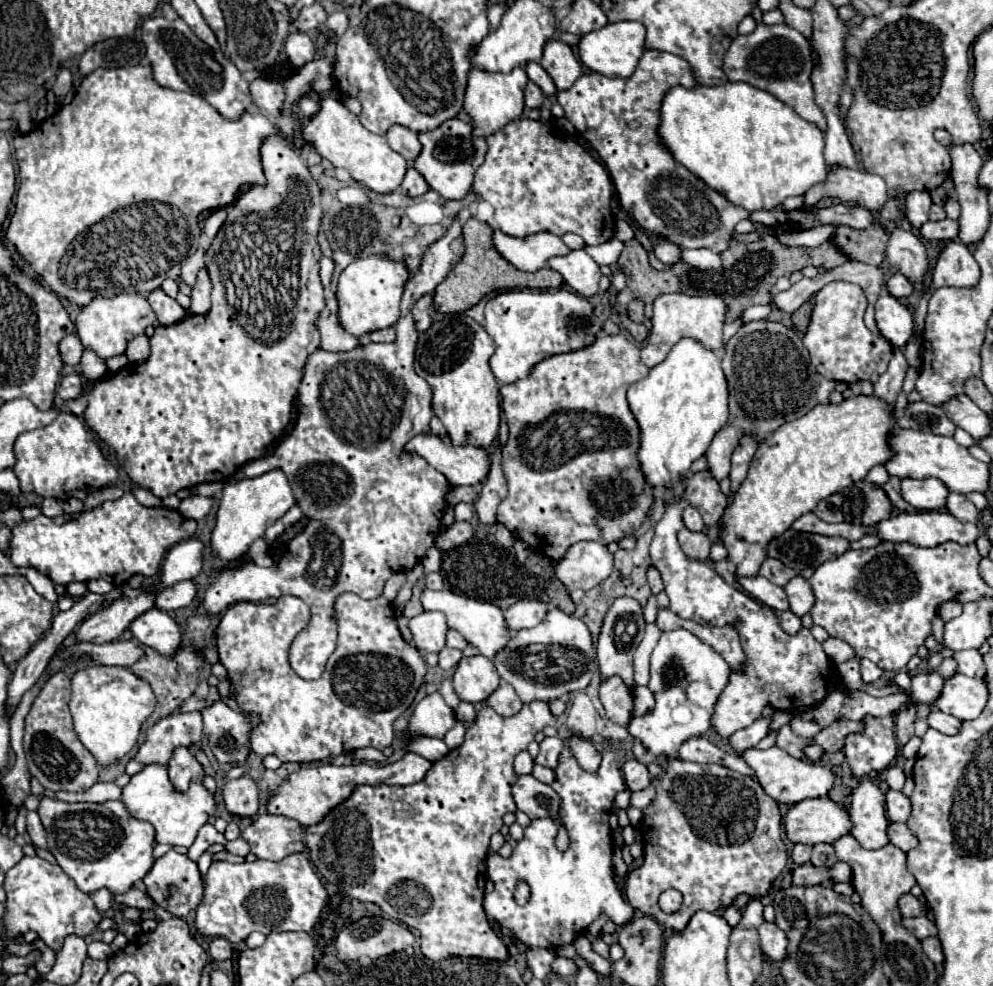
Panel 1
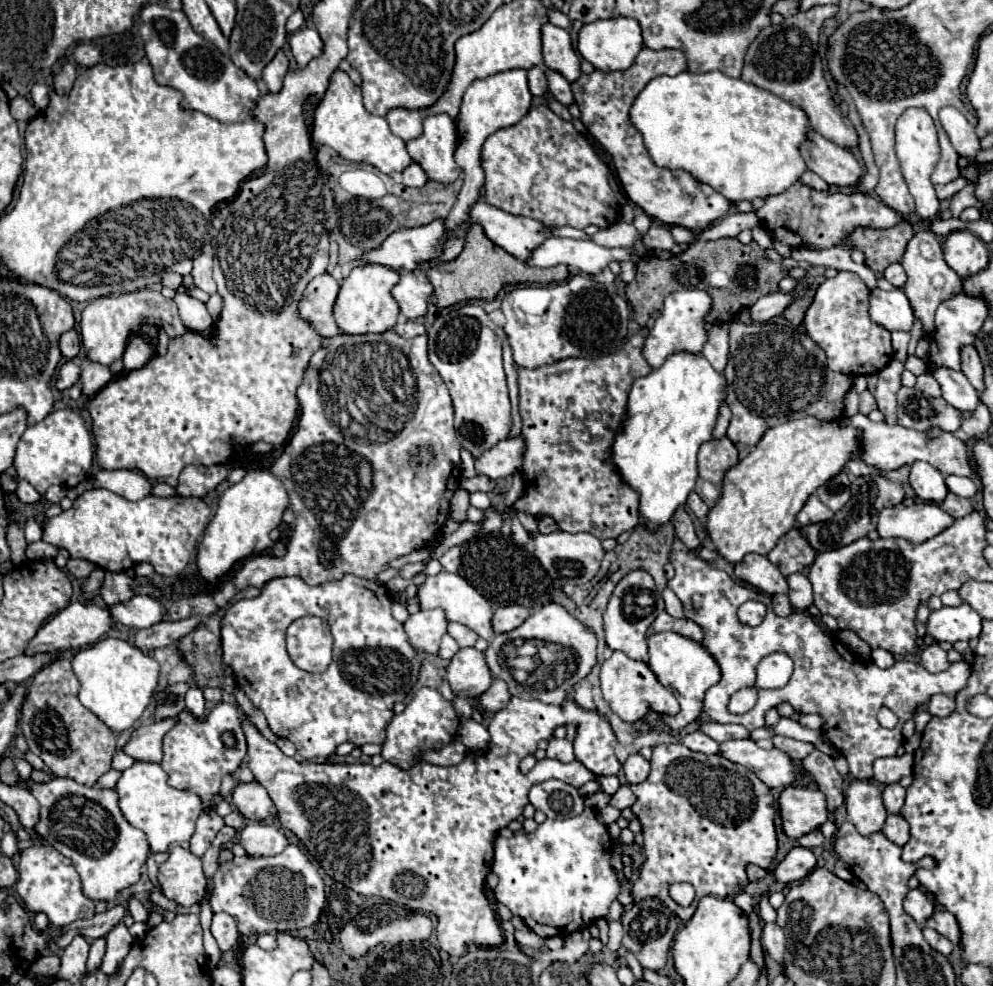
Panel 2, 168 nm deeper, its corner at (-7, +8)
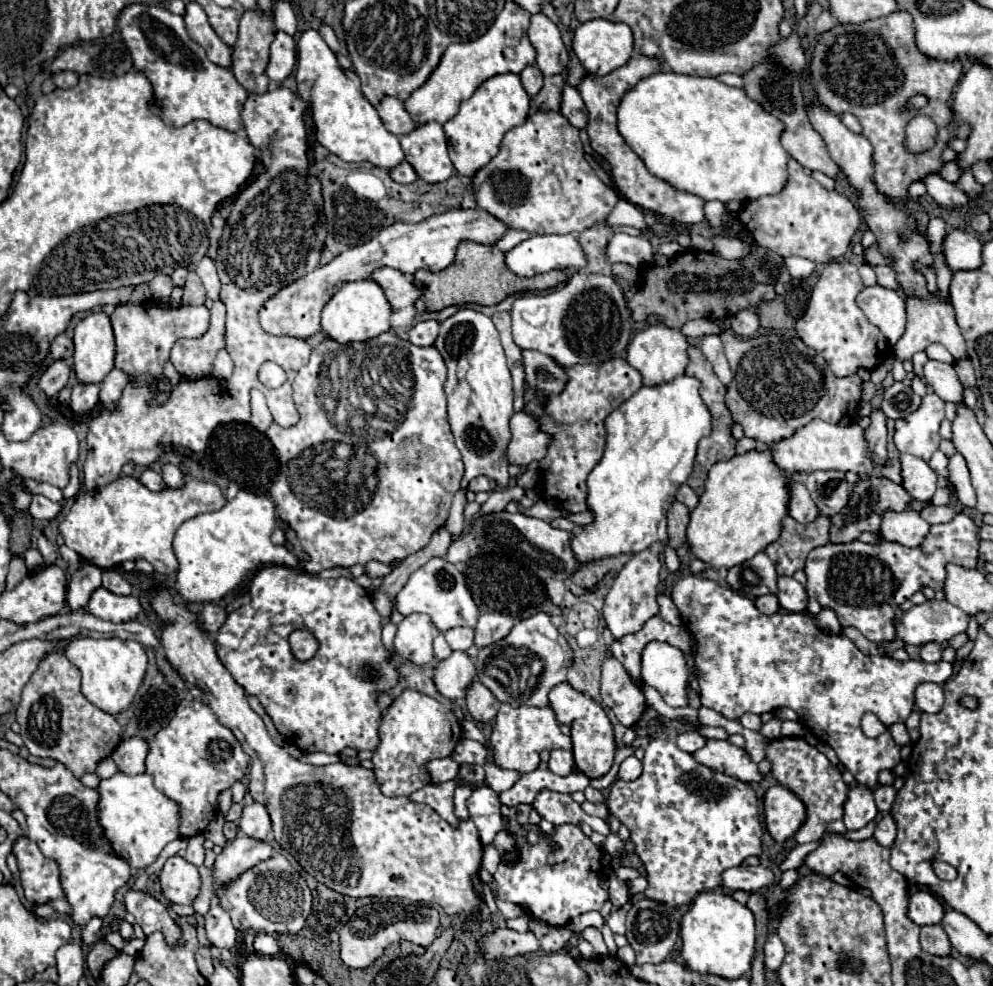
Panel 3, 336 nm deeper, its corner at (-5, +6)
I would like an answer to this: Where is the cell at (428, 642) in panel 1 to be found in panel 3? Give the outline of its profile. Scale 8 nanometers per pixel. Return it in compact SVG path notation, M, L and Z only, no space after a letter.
M412 613L398 623L394 649L402 659L412 661L414 665L428 665L434 661L432 641L436 635L438 629L428 615Z

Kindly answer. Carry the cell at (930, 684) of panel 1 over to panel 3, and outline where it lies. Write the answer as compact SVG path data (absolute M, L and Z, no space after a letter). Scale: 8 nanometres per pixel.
M932 641L932 643L926 643L920 647L920 657L926 661L926 663L936 663L942 659L942 645Z

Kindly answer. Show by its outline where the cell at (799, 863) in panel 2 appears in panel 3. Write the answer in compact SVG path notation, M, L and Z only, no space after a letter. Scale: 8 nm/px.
M732 867L732 869L726 869L722 875L720 875L720 885L730 889L730 891L736 891L736 889L742 889L742 891L760 891L764 889L766 885L770 885L774 881L774 873L770 869L764 869L764 867Z

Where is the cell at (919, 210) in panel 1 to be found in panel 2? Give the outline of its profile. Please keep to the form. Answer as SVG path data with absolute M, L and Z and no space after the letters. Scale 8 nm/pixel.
M906 109L896 123L896 155L908 181L910 193L916 201L916 215L920 219L936 219L940 211L940 201L934 193L934 185L930 183L930 173L938 161L938 151L940 147L932 117L924 109Z

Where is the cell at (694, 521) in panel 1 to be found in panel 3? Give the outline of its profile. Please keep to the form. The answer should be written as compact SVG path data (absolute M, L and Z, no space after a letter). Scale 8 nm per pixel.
M684 483L684 485L680 485L680 489L678 489L678 493L676 493L676 499L680 501L680 503L684 503L688 509L694 509L696 505L698 505L698 495Z

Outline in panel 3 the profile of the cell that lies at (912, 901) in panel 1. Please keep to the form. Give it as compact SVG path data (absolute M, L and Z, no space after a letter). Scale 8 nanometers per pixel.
M916 891L910 895L910 905L908 905L908 917L916 925L936 925L944 917L944 907L938 901L938 897L930 891Z

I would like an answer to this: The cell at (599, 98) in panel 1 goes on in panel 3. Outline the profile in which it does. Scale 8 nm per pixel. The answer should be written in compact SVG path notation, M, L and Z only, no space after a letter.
M632 57L624 67L620 69L614 69L612 73L604 75L604 77L598 77L598 75L586 75L584 81L578 85L578 91L586 103L586 109L588 109L588 115L590 115L590 121L588 121L588 135L590 135L590 143L592 147L610 163L612 167L612 179L616 183L616 187L620 189L620 193L634 205L642 207L642 209L648 209L648 211L654 211L654 213L660 213L676 223L682 223L682 225L696 225L696 223L702 223L704 221L704 201L692 193L684 193L684 191L678 191L674 189L672 185L668 185L666 181L654 177L652 173L648 173L648 169L644 167L642 159L626 145L626 141L622 139L622 135L618 133L618 127L616 127L616 109L618 109L618 103L620 103L620 95L624 95L630 87L634 87L642 77L648 77L652 75L654 71L660 69L660 63L656 59L650 59L650 57Z

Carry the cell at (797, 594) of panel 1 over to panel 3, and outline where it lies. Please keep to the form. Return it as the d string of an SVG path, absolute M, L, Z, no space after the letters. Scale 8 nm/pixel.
M778 577L776 597L786 611L806 611L806 589L794 577Z

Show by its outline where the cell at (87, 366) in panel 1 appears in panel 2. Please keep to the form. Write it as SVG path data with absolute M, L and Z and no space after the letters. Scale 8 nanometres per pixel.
M82 359L82 375L80 375L80 383L82 383L82 393L86 395L94 395L96 391L100 391L106 383L112 381L112 371L108 365L102 363L94 363L90 359Z

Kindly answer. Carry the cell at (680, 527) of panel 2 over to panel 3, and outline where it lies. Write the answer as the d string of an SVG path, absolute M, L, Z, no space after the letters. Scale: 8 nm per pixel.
M674 501L668 509L668 545L678 549L686 541L686 525L690 521L690 511L680 501Z

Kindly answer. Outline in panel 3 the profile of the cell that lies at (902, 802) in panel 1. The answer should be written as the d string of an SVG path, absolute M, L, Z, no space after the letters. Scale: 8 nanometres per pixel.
M878 785L874 789L874 797L876 797L876 807L882 813L888 813L894 799L896 799L896 789L892 785Z

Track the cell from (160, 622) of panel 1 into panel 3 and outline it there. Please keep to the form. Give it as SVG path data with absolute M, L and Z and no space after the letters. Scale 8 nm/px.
M100 587L92 593L92 597L86 605L86 611L92 613L94 617L98 617L98 619L122 623L122 621L134 619L142 609L140 609L140 601L136 597L116 595L112 591Z

